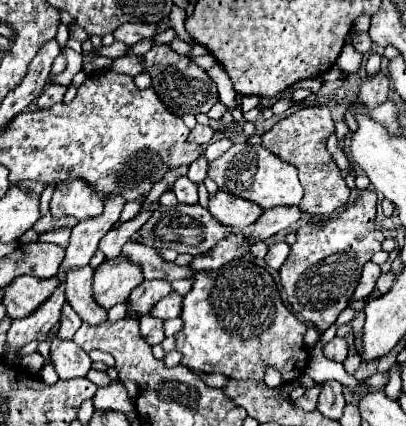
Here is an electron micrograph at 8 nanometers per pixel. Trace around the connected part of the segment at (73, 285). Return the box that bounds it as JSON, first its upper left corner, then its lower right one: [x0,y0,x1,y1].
[65,265,107,325]

